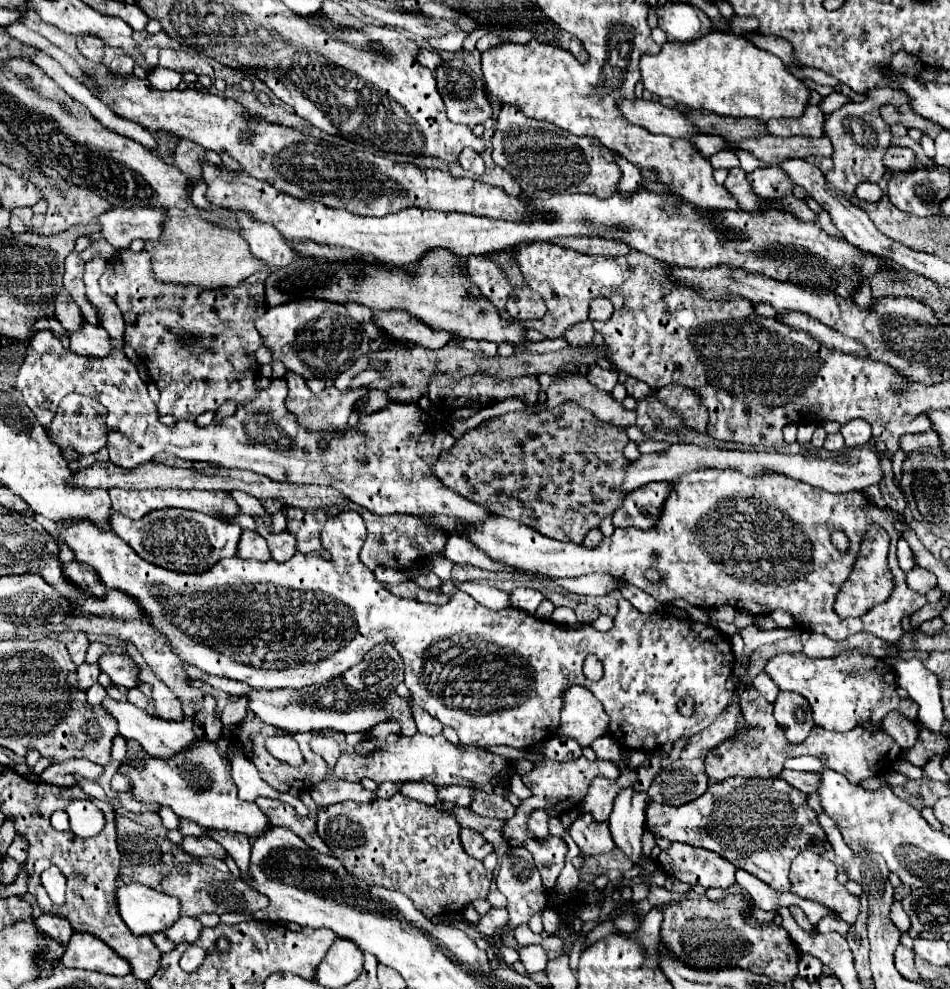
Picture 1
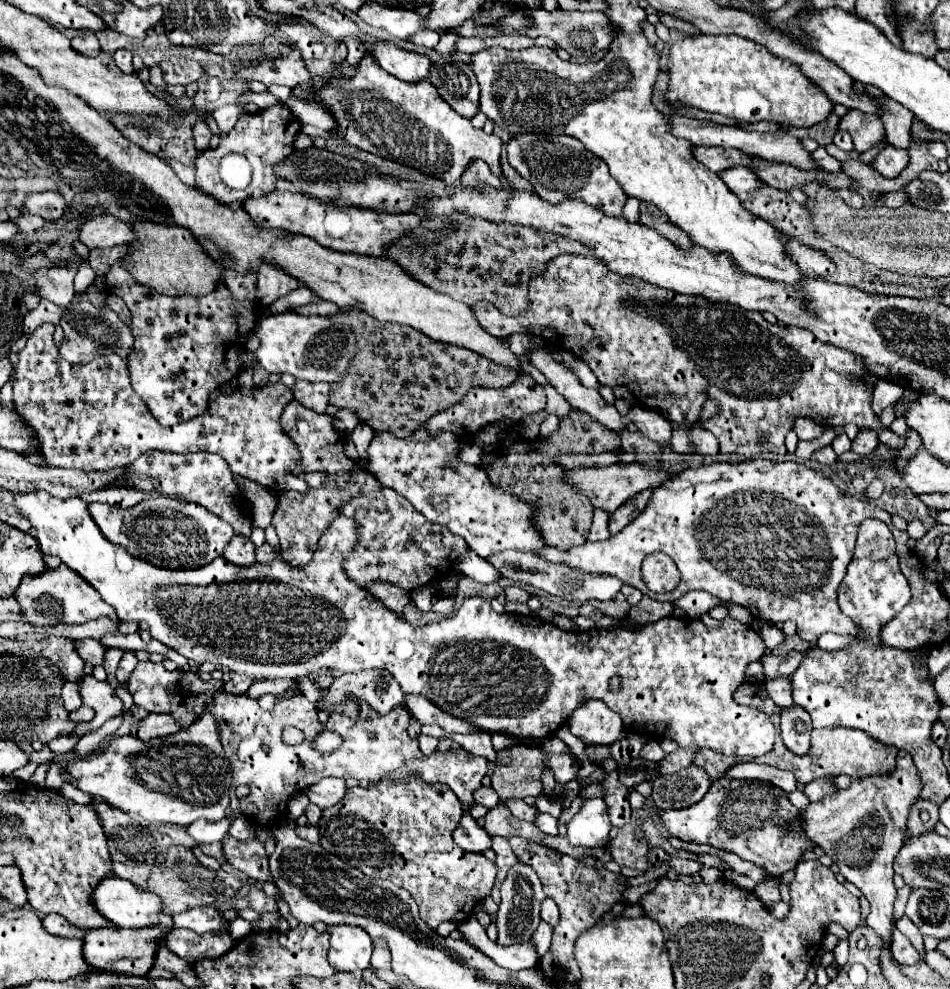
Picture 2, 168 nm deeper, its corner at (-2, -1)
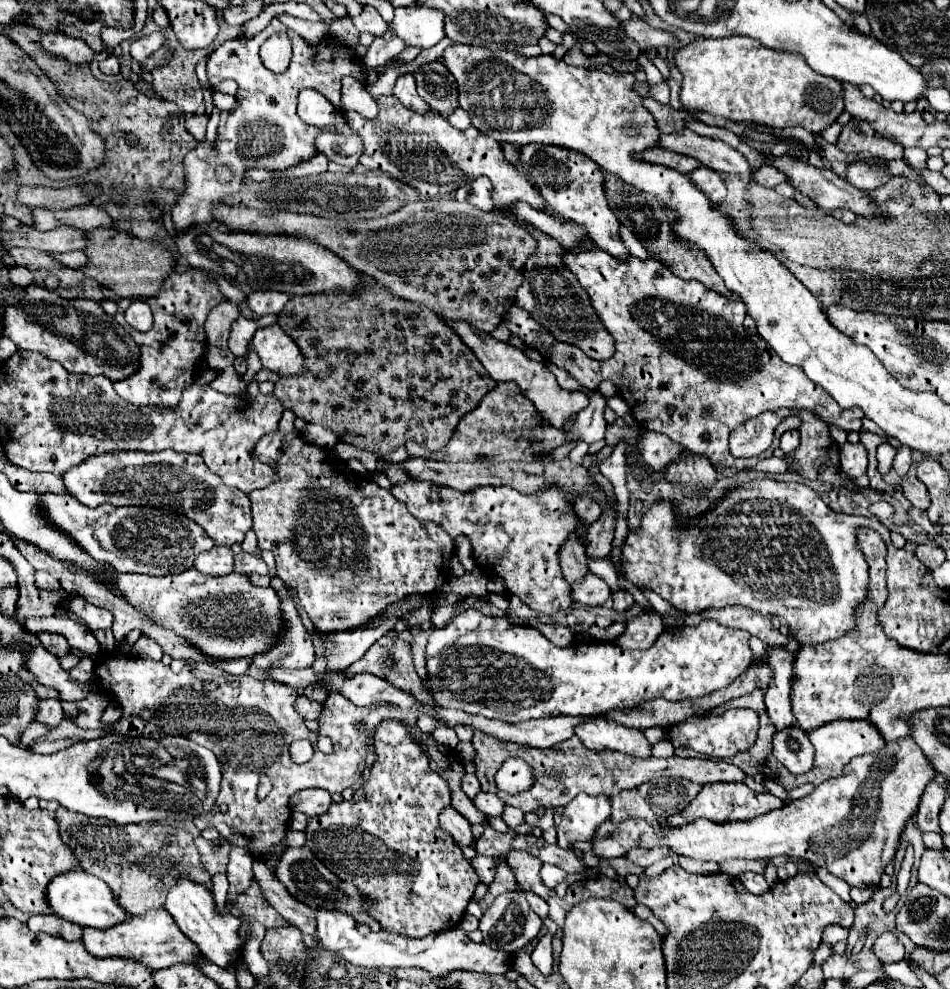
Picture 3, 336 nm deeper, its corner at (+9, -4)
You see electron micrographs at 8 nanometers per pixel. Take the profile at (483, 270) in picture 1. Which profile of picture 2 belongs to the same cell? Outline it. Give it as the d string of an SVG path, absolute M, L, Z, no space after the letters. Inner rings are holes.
M558 255L554 259L550 259L544 267L542 273L534 275L532 281L530 281L530 291L528 291L528 297L530 297L530 305L528 305L528 311L520 317L506 317L502 315L496 307L492 307L490 303L486 301L480 301L476 305L472 305L472 313L474 317L480 321L480 325L484 329L488 329L488 333L492 333L494 337L504 337L504 335L510 335L510 333L530 333L530 335L536 335L536 337L542 337L546 341L550 341L552 345L556 347L562 347L574 355L578 355L582 361L588 363L588 367L592 369L592 373L596 375L596 379L602 383L602 385L610 385L610 387L616 387L616 385L626 385L632 395L636 397L636 401L642 405L642 407L648 407L648 409L654 409L662 415L666 415L670 421L674 423L696 423L700 419L700 413L704 409L704 403L708 399L716 401L718 403L718 413L708 419L708 421L700 421L700 425L708 431L712 431L718 439L720 439L720 451L722 453L738 453L738 455L746 455L746 457L752 457L752 455L758 455L758 453L786 453L786 447L784 447L784 437L786 433L794 427L794 421L798 417L810 417L812 421L816 421L818 425L822 427L838 427L838 425L846 425L846 423L856 423L858 427L868 427L868 429L874 429L878 433L878 439L880 443L886 443L890 447L902 447L904 445L904 439L900 435L896 435L892 429L884 427L878 419L878 415L872 411L872 387L864 381L864 377L870 375L866 363L862 357L846 351L846 349L840 349L840 347L834 347L830 343L822 343L818 341L808 329L800 329L798 327L784 327L784 325L772 325L768 323L760 313L756 311L740 311L740 313L732 313L732 315L726 315L718 309L714 309L712 303L704 301L702 297L680 297L676 293L668 293L656 285L644 285L644 281L628 281L628 277L620 277L618 273L612 273L598 257L594 255Z

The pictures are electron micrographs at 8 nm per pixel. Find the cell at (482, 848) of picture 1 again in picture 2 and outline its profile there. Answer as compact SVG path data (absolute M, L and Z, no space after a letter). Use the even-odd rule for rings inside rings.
M462 815L462 821L454 831L454 841L470 853L482 853L490 849L490 835L478 827L470 815Z

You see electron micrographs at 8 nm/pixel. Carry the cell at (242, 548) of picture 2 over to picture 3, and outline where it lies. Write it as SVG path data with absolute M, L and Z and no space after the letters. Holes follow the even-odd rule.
M213 546L195 560L195 570L207 576L227 576L233 572L233 552L225 546Z

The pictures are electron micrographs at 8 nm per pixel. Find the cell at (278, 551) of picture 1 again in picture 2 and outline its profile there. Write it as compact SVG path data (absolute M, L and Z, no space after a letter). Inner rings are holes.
M264 543L262 547L256 549L256 561L258 561L258 563L260 563L260 561L272 563L272 561L276 561L276 559L282 559L282 553L280 553L280 551L274 551L272 545Z

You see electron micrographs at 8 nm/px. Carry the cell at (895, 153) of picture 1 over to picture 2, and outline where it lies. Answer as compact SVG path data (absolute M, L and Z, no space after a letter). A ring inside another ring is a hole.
M888 145L876 159L874 159L874 169L882 173L884 177L896 177L906 165L908 165L908 151L898 149Z

